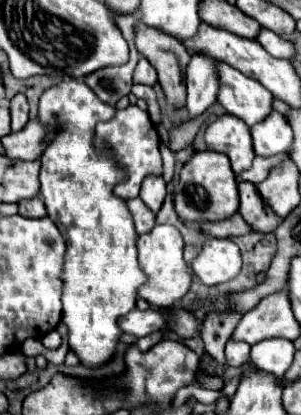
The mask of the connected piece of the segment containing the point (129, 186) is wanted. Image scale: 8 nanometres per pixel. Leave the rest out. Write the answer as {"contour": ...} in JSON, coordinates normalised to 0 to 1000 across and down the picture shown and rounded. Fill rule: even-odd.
{"contour":[[[425,253],[412,267],[392,267],[385,282],[372,282],[372,292],[319,301],[319,349],[339,349],[339,345],[365,349],[379,359],[385,383],[405,398],[419,398],[419,407],[425,407],[425,431],[379,455],[379,465],[412,475],[412,480],[439,480],[458,470],[472,427],[485,427],[492,417],[532,417],[538,412],[538,378],[525,364],[532,335],[525,335],[518,306],[498,292],[492,272],[478,263],[465,263],[458,253]]]}

